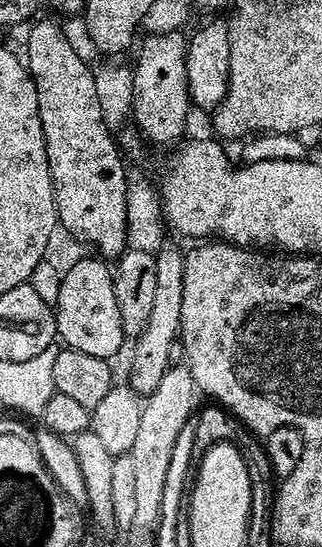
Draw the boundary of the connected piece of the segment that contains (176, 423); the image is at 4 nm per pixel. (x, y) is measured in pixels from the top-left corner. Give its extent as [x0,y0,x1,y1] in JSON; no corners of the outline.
[130,363,197,527]

